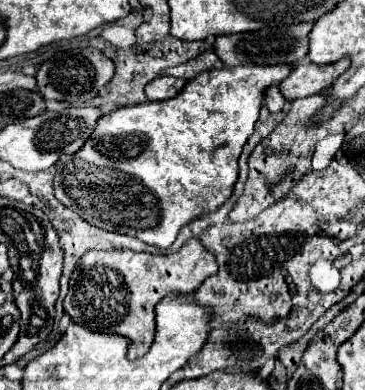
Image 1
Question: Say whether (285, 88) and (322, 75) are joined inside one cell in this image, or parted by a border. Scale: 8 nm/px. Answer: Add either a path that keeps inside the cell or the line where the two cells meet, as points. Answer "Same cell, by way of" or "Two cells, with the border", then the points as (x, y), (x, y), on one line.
Same cell, by way of (298, 80)

